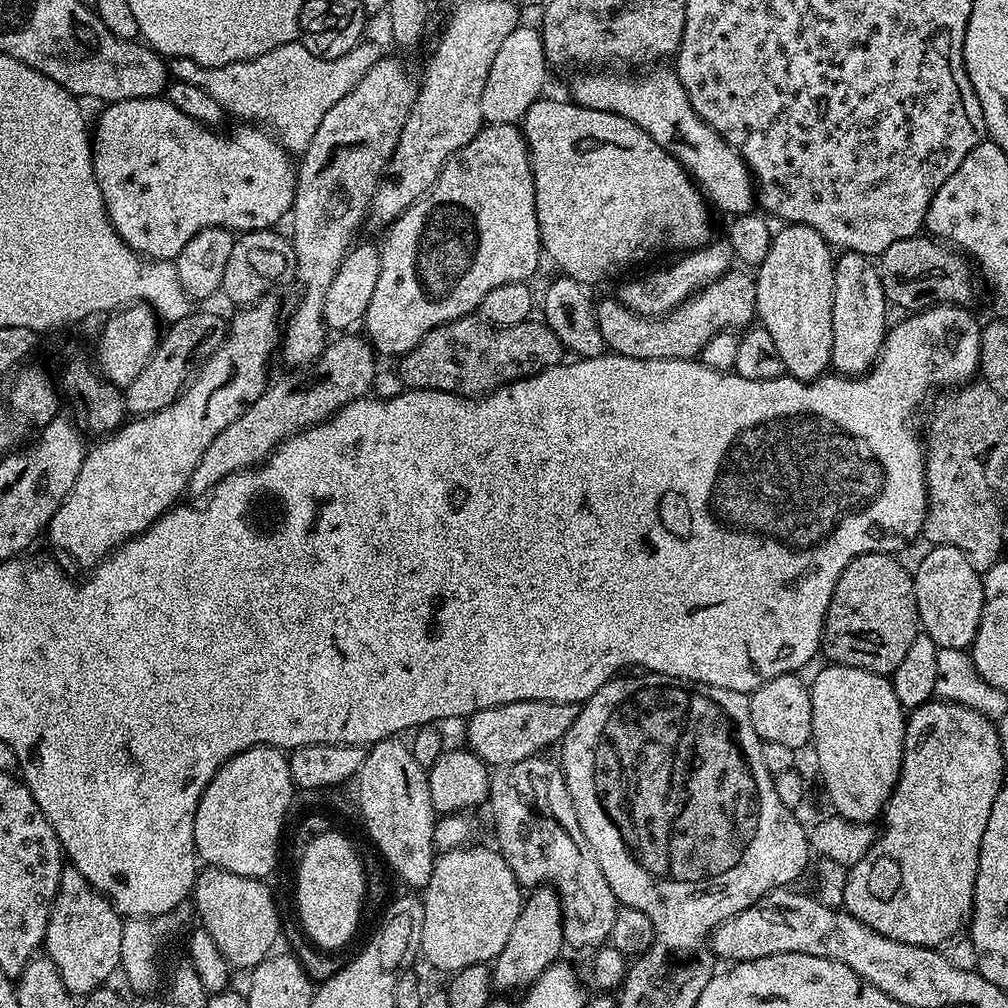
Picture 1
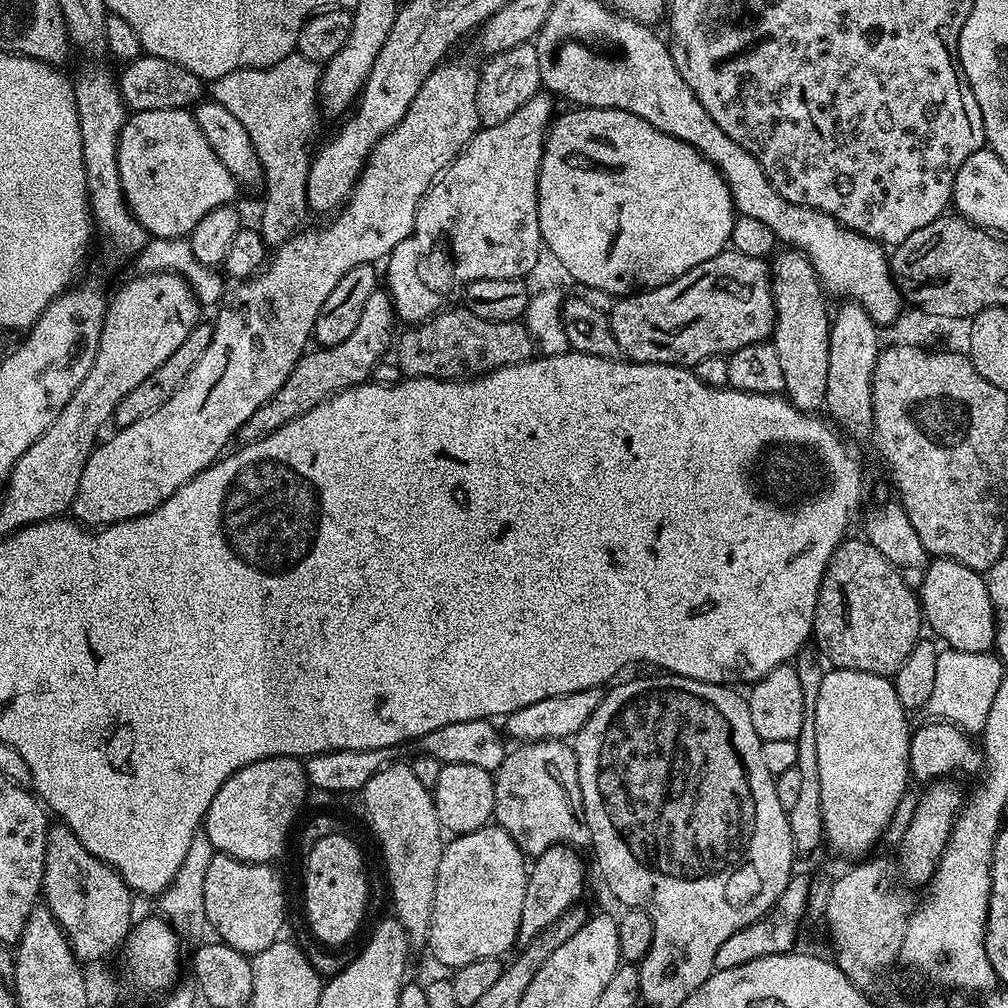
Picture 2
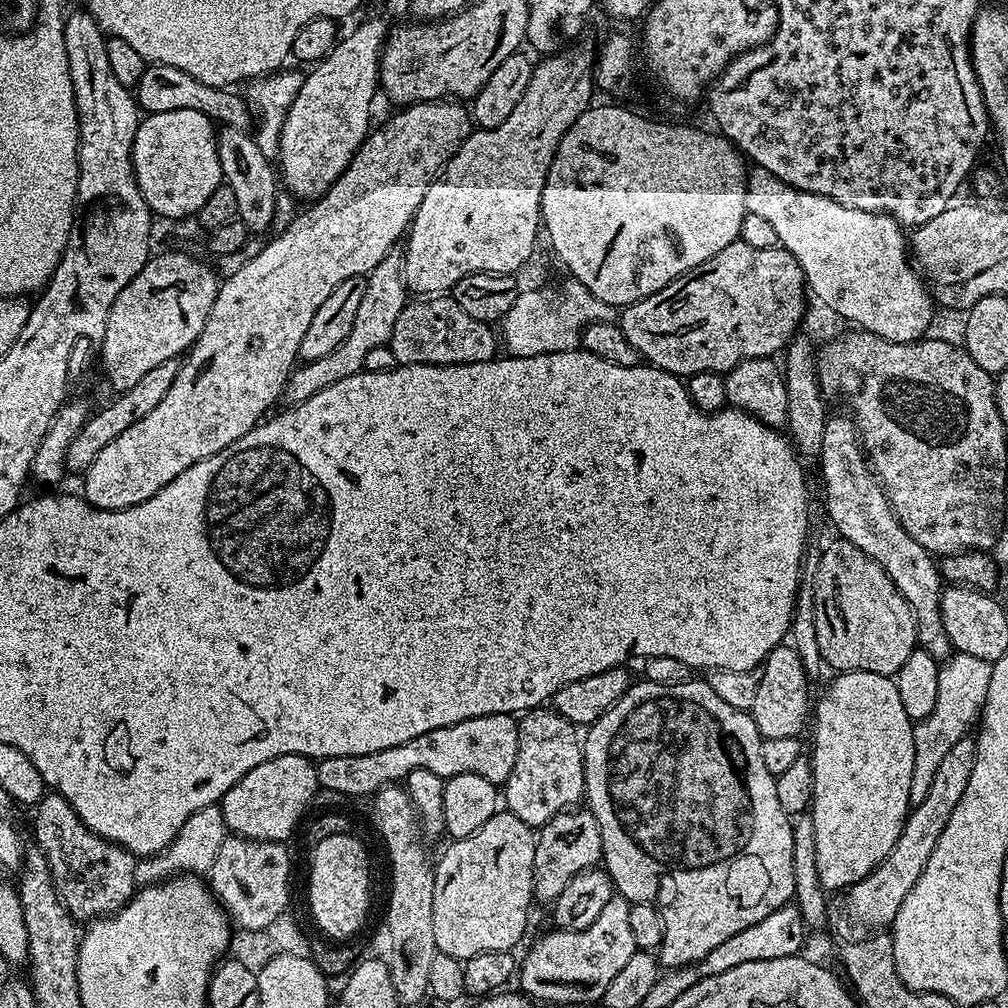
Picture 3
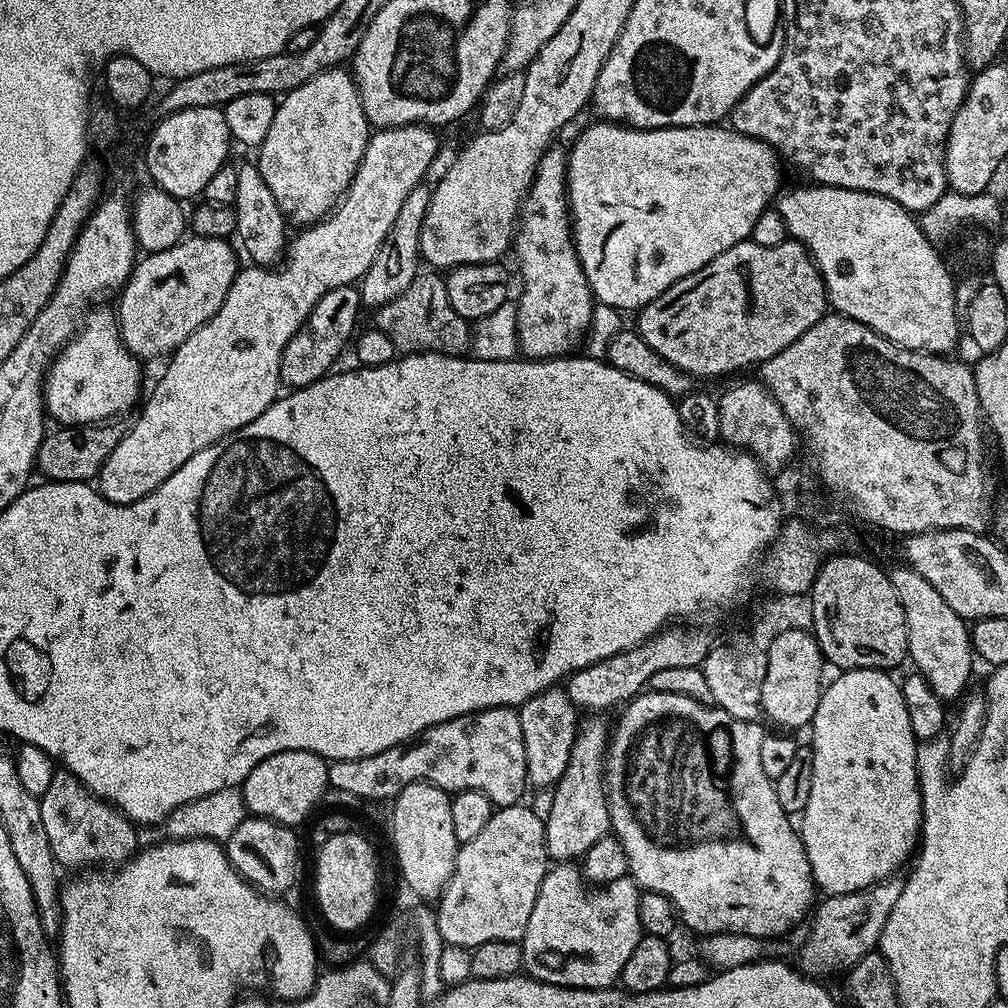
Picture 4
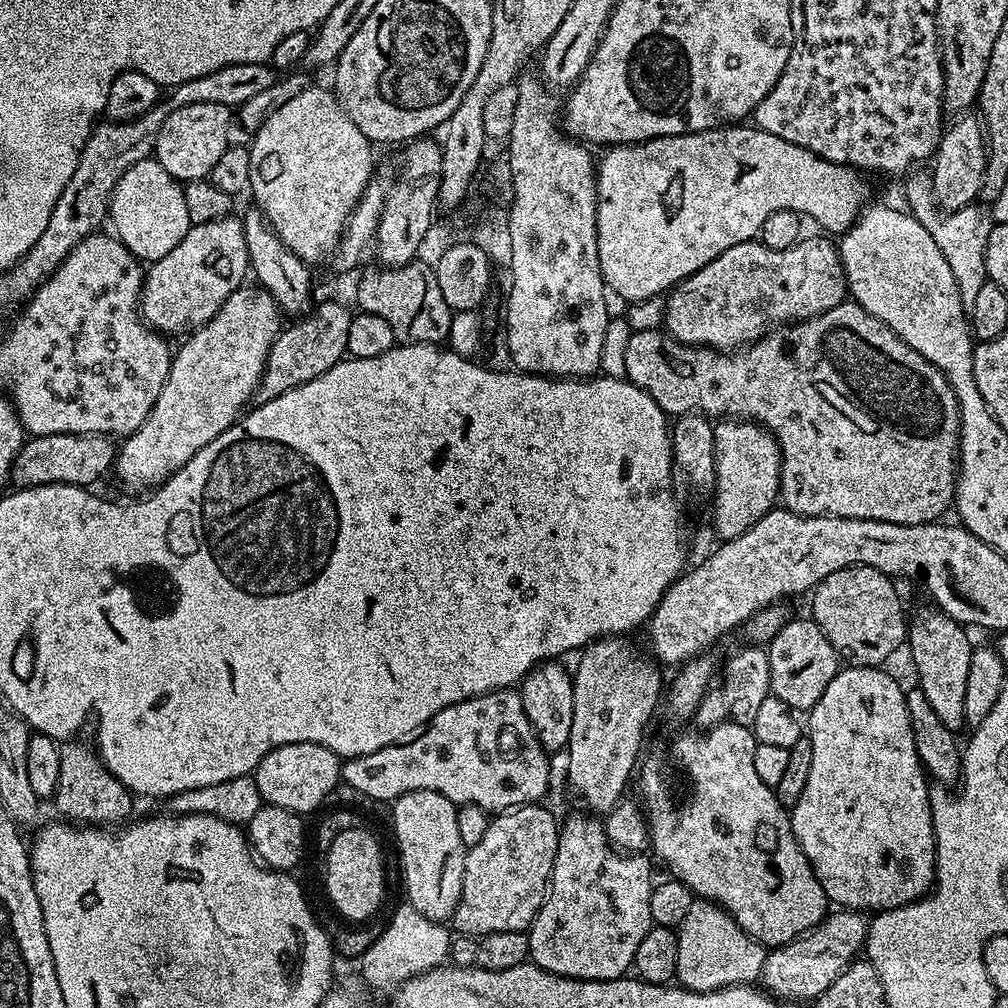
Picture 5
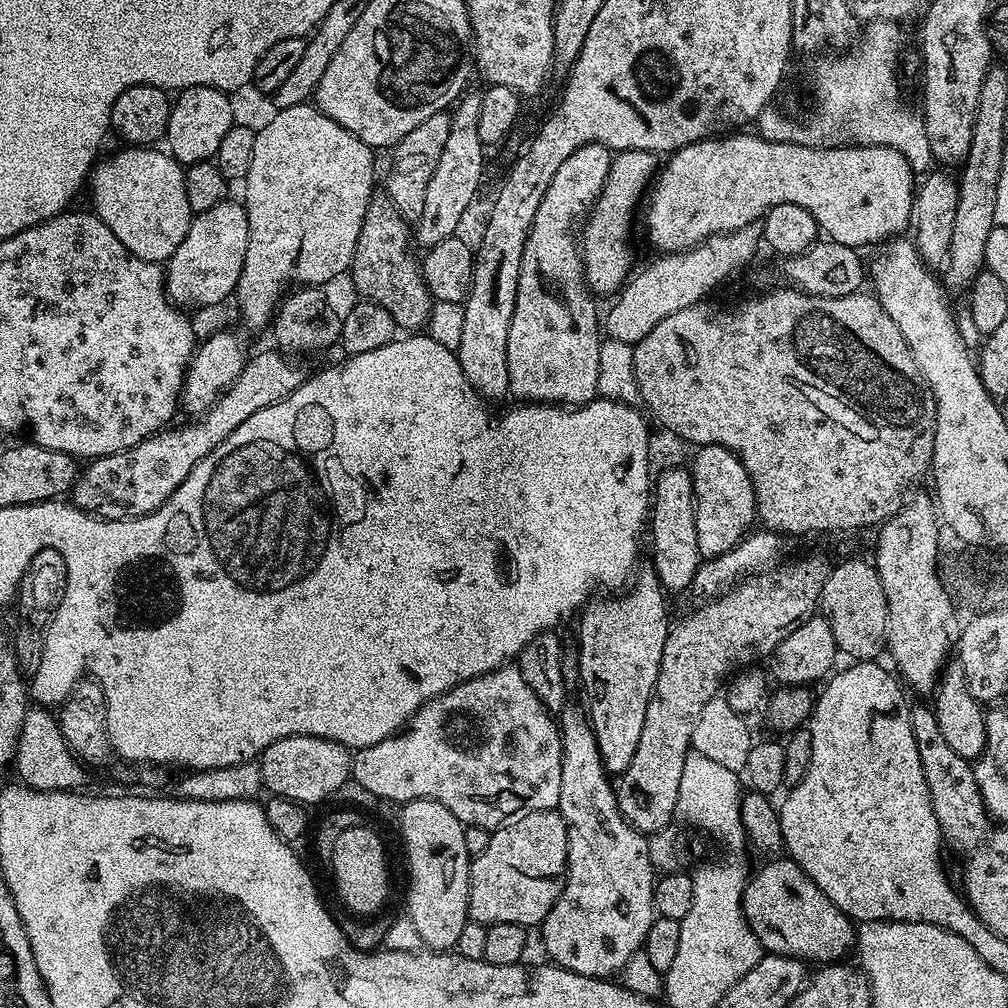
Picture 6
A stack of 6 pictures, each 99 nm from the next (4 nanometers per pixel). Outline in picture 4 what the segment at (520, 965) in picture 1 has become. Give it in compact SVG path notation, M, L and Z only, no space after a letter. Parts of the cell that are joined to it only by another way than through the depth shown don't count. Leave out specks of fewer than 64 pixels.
M588 718L581 723L576 730L576 741L570 754L570 762L566 764L566 770L562 778L551 789L552 801L548 804L544 829L546 830L546 846L548 855L556 862L579 861L598 842L598 838L609 835L612 827L610 810L608 809L608 795L604 789L604 758L608 754L608 741L610 739L609 725L604 725L600 718Z

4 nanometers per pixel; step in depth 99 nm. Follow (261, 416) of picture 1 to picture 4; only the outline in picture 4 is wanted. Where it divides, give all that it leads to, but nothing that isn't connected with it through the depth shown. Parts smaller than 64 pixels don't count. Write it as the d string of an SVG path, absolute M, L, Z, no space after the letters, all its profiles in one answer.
M424 186L406 194L406 202L402 202L402 210L398 210L398 218L394 218L394 226L390 230L388 240L382 242L374 262L370 262L370 270L366 270L364 279L359 281L360 303L365 309L375 310L398 298L398 294L402 294L402 290L406 290L421 271L420 235L431 197L431 191Z

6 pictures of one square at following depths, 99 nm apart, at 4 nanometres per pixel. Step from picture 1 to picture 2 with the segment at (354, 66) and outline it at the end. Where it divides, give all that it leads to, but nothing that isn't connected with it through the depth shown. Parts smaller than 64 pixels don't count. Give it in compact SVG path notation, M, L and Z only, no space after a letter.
M293 54L265 68L239 68L211 81L211 99L230 110L250 136L263 168L266 196L258 231L265 247L277 248L294 236L308 212L306 182L312 131L316 128L321 65Z

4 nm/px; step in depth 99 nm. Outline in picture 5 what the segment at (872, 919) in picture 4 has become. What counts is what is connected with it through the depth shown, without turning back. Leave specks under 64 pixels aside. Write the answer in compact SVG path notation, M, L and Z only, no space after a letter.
M832 910L824 921L810 931L777 948L764 957L759 983L769 996L781 1002L808 1000L815 1002L820 995L861 955L868 939L869 917L855 910Z

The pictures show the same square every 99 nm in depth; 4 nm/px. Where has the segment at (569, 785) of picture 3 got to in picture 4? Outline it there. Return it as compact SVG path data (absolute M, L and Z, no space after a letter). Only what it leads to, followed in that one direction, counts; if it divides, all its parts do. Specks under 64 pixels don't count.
M553 686L534 694L524 704L519 705L522 722L522 742L526 746L526 770L528 783L545 790L551 789L562 778L566 764L570 762L572 747L576 741L578 709L570 702L563 687Z

